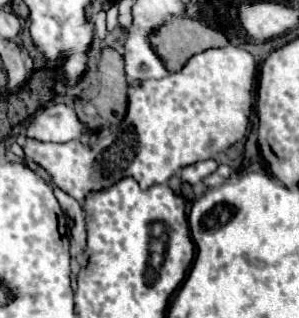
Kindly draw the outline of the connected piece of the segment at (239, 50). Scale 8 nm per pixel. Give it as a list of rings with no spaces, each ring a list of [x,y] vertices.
[[[227,45],[221,49],[207,49],[199,55],[193,55],[181,71],[169,73],[163,79],[147,79],[139,87],[133,87],[129,91],[129,111],[125,121],[111,127],[109,139],[99,141],[97,149],[89,149],[79,141],[41,143],[29,139],[25,145],[25,155],[31,161],[39,163],[53,177],[57,187],[79,203],[83,203],[91,191],[105,189],[127,175],[133,175],[139,181],[141,189],[149,189],[151,185],[165,183],[171,175],[179,173],[181,167],[209,159],[211,155],[225,151],[247,135],[249,115],[253,111],[255,75],[257,61],[243,47]]]

